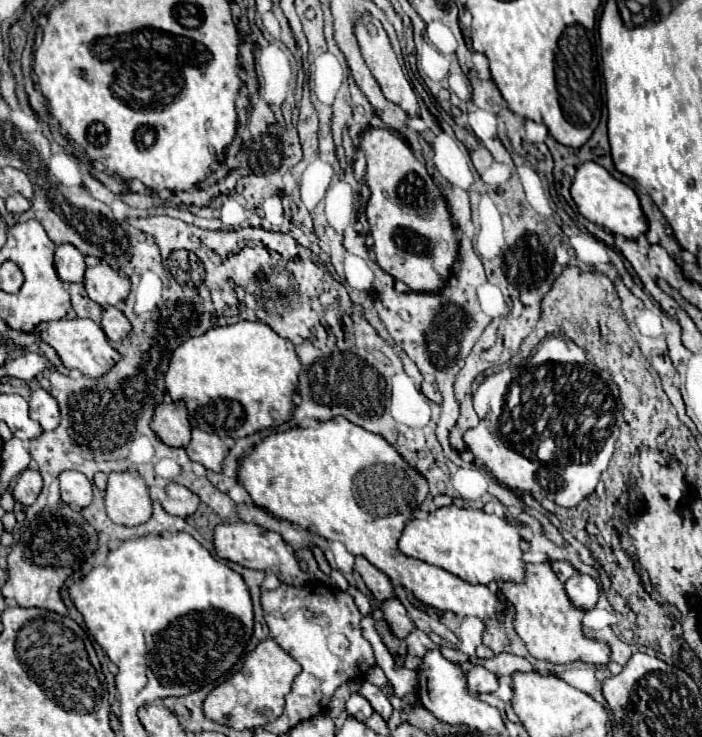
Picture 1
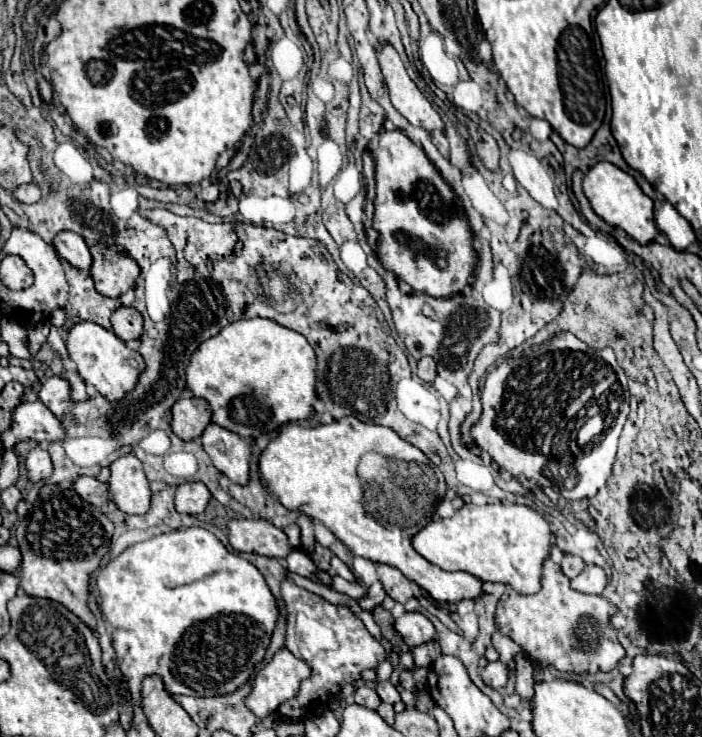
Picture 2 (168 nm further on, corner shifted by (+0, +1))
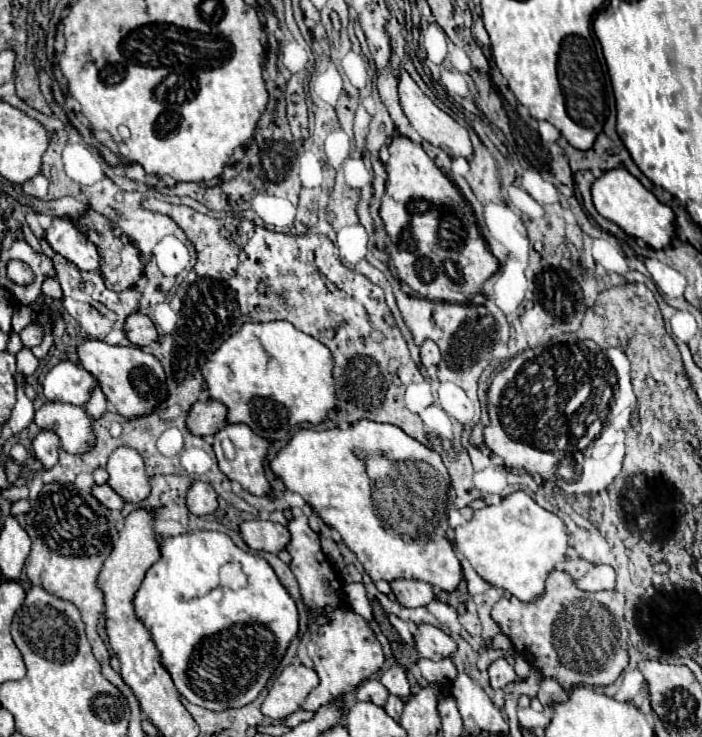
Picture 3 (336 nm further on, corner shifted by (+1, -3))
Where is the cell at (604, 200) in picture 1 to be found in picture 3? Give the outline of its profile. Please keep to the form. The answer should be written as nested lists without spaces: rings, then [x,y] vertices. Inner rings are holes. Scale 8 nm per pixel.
[[[610,169],[602,177],[596,179],[592,185],[592,199],[598,209],[598,213],[610,221],[614,221],[620,229],[624,229],[628,235],[634,235],[636,239],[646,241],[652,249],[664,249],[670,245],[674,237],[674,211],[660,203],[634,175],[630,175],[626,169]]]

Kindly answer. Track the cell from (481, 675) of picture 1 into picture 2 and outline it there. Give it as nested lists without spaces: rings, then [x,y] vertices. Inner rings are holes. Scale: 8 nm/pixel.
[[[501,661],[489,663],[483,671],[481,671],[481,679],[485,681],[485,685],[493,687],[493,689],[501,689],[507,683],[507,669]]]

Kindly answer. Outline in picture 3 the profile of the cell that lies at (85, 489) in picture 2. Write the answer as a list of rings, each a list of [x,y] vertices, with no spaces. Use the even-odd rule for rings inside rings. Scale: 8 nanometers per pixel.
[[[96,485],[92,489],[94,497],[98,497],[98,501],[102,501],[102,505],[106,505],[110,511],[122,511],[124,507],[124,499],[110,487],[110,485]]]

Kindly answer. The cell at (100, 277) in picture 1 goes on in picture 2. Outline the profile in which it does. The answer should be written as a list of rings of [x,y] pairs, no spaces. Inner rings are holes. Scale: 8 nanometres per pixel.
[[[93,245],[93,267],[91,277],[95,289],[105,297],[121,297],[129,291],[139,277],[139,265],[125,253],[111,251],[105,245]]]

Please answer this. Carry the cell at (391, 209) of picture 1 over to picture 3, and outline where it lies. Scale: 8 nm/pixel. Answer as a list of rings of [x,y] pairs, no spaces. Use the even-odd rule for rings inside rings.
[[[394,137],[388,151],[388,183],[380,217],[392,239],[390,255],[398,279],[426,299],[470,303],[484,281],[500,269],[500,261],[490,253],[478,231],[470,205],[446,173],[436,167],[434,159],[426,155],[422,145],[412,143],[408,137]]]

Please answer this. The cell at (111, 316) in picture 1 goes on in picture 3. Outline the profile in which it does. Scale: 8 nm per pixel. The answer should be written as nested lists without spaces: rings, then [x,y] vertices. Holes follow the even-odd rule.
[[[140,311],[132,313],[126,319],[124,331],[126,331],[126,337],[138,347],[146,347],[146,345],[150,345],[150,343],[154,343],[158,339],[158,333],[156,333],[156,327],[154,327],[152,319],[146,317]]]

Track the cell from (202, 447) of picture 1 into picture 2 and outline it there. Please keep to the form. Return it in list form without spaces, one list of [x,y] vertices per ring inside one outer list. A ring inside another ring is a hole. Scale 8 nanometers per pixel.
[[[207,425],[201,435],[201,445],[209,455],[211,463],[227,475],[233,483],[245,485],[249,477],[249,455],[251,445],[237,433],[231,433],[219,425]]]

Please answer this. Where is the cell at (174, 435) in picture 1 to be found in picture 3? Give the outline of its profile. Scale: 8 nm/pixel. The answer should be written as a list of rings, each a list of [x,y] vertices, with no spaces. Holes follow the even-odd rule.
[[[206,399],[206,401],[196,401],[188,413],[186,425],[194,435],[206,437],[206,435],[216,435],[224,425],[226,425],[226,405],[222,405],[216,399]]]

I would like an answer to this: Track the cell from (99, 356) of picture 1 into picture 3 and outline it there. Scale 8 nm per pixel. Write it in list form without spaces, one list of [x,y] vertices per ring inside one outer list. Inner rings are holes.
[[[86,339],[78,347],[78,357],[80,357],[80,365],[88,373],[94,373],[94,377],[98,377],[98,383],[112,409],[126,419],[150,415],[160,403],[168,399],[166,373],[162,363],[154,355],[144,353],[140,347],[108,345],[106,341]]]

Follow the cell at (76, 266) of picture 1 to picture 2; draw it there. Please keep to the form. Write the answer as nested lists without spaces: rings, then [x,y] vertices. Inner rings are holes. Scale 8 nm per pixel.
[[[71,231],[57,233],[53,237],[53,247],[55,247],[57,255],[61,259],[65,259],[69,265],[73,265],[75,269],[81,269],[81,271],[91,269],[91,253],[79,235],[75,235]]]

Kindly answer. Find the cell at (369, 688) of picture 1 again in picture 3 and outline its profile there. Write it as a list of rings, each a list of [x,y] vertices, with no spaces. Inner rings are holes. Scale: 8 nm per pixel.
[[[394,663],[392,667],[388,667],[380,681],[386,685],[386,689],[392,693],[392,695],[398,695],[402,699],[406,699],[410,695],[410,683],[408,683],[408,677],[406,677],[406,671],[404,667],[400,667],[398,663]]]

